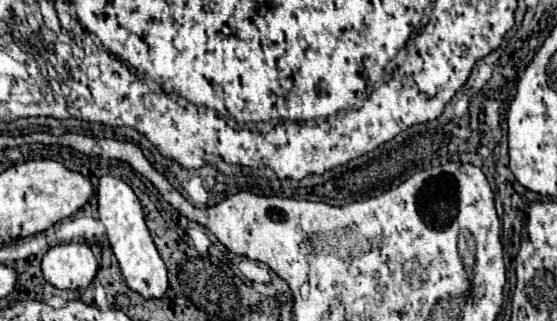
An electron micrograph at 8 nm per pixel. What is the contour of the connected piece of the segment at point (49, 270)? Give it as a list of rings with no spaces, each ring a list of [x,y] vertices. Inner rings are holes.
[[[64,244],[44,254],[41,270],[52,286],[60,290],[78,290],[92,284],[98,264],[86,244]]]

